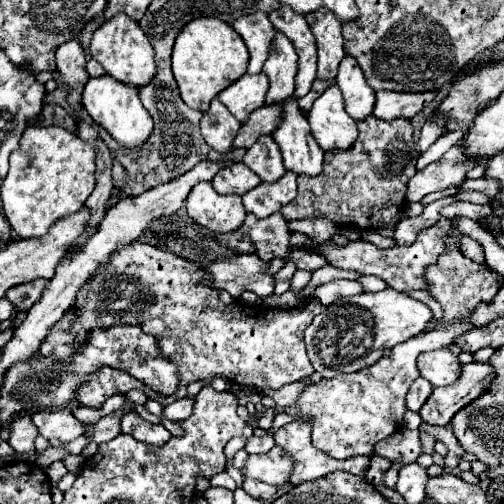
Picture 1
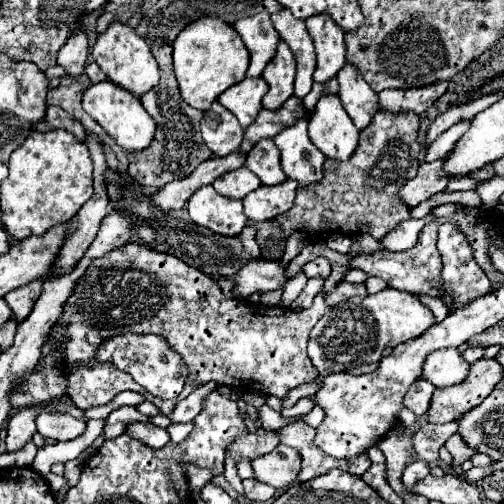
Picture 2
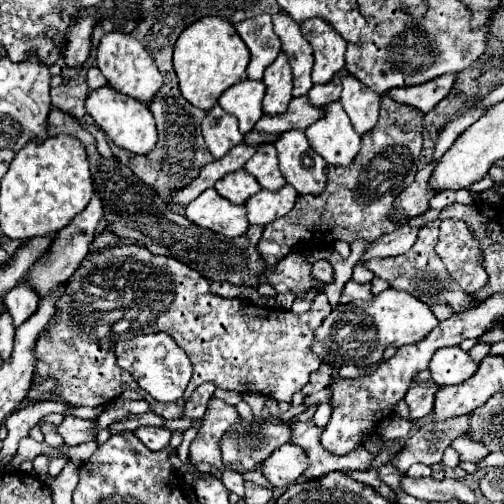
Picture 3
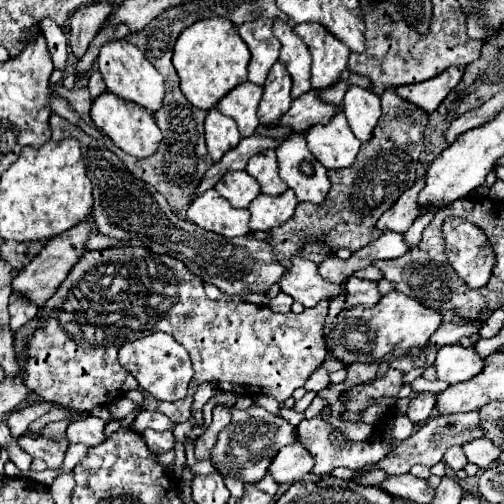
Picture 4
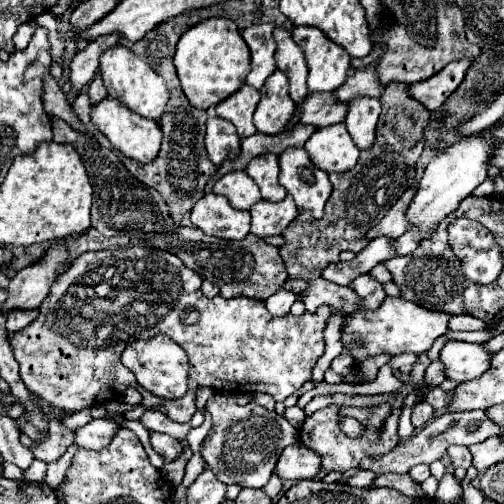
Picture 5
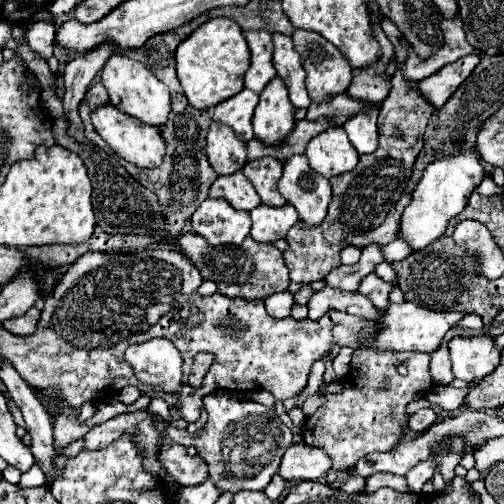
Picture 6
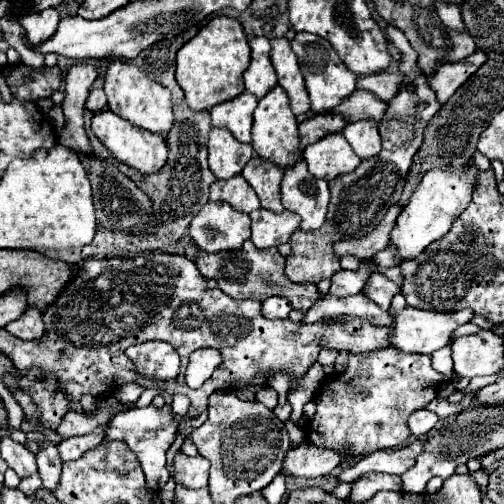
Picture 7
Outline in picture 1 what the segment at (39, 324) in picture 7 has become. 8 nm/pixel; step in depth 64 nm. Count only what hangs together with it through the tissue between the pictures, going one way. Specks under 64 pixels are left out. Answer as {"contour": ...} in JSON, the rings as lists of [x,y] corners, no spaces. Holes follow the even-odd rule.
{"contour":[[[44,278],[34,280],[34,282],[28,282],[28,284],[20,284],[16,288],[10,288],[6,292],[6,298],[12,300],[12,304],[14,304],[14,308],[18,312],[26,312],[42,296],[42,290],[44,290],[46,284],[48,284],[48,280],[44,280]]]}

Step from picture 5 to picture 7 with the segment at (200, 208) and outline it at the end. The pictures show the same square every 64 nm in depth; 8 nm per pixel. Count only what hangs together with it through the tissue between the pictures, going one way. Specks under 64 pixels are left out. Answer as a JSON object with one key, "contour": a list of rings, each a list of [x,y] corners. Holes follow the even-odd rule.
{"contour":[[[208,202],[190,222],[190,242],[208,252],[240,250],[250,238],[250,216],[232,210],[226,202]]]}

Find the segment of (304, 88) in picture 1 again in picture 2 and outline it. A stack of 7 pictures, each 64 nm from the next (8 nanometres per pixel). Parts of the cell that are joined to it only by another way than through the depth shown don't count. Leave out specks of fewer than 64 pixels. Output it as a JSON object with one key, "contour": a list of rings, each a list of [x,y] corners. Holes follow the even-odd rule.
{"contour":[[[286,8],[272,14],[272,24],[280,38],[288,44],[296,58],[296,82],[294,82],[294,96],[304,98],[312,88],[312,74],[316,66],[316,54],[312,38],[306,32],[306,26],[302,20],[294,18],[292,12]]]}

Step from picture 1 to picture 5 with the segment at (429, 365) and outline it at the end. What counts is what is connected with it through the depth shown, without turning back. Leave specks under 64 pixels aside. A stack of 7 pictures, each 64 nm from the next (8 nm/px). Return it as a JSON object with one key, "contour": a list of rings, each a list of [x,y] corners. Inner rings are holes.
{"contour":[[[450,340],[442,348],[440,360],[444,362],[446,376],[456,382],[468,382],[482,376],[490,368],[492,352],[484,344],[468,344]]]}

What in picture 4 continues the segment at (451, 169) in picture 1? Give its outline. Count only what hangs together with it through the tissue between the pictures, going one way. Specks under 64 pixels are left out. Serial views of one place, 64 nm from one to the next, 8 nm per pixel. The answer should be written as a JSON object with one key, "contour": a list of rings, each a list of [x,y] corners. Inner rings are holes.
{"contour":[[[418,178],[418,180],[414,182],[414,186],[408,188],[408,190],[394,202],[394,206],[382,214],[382,218],[376,222],[376,230],[380,230],[380,232],[392,230],[392,232],[404,234],[404,232],[412,226],[412,222],[420,216],[420,206],[418,206],[416,198],[418,198],[418,192],[420,192],[422,188],[424,188],[424,180]]]}

